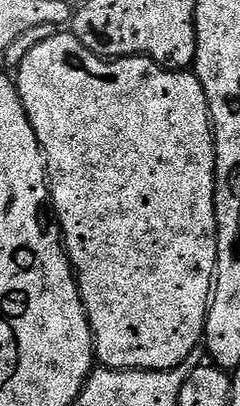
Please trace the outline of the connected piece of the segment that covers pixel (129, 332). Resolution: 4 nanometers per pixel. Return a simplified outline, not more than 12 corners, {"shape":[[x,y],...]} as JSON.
{"shape":[[17,64],[107,370],[204,339],[215,138],[194,71]]}

